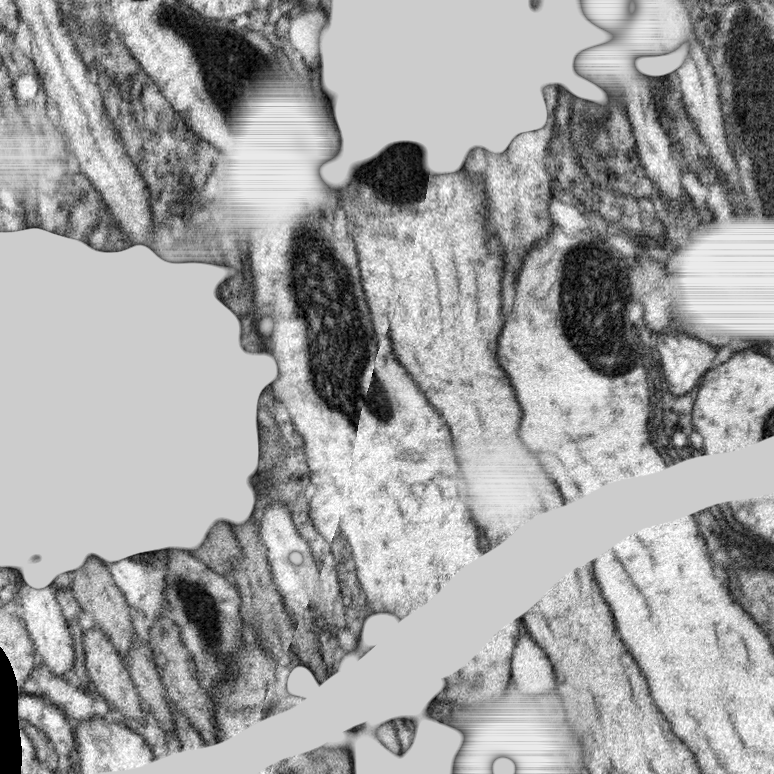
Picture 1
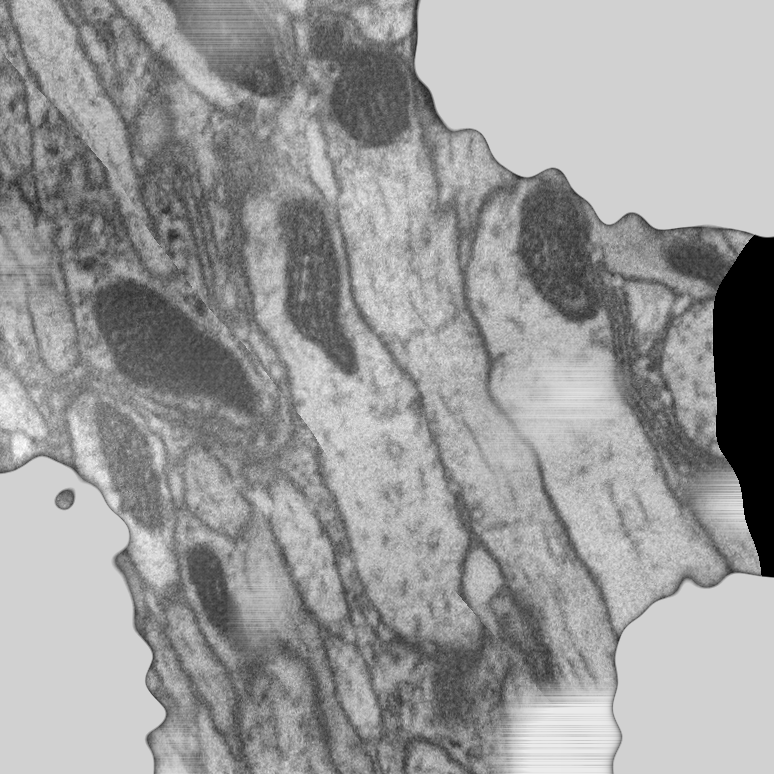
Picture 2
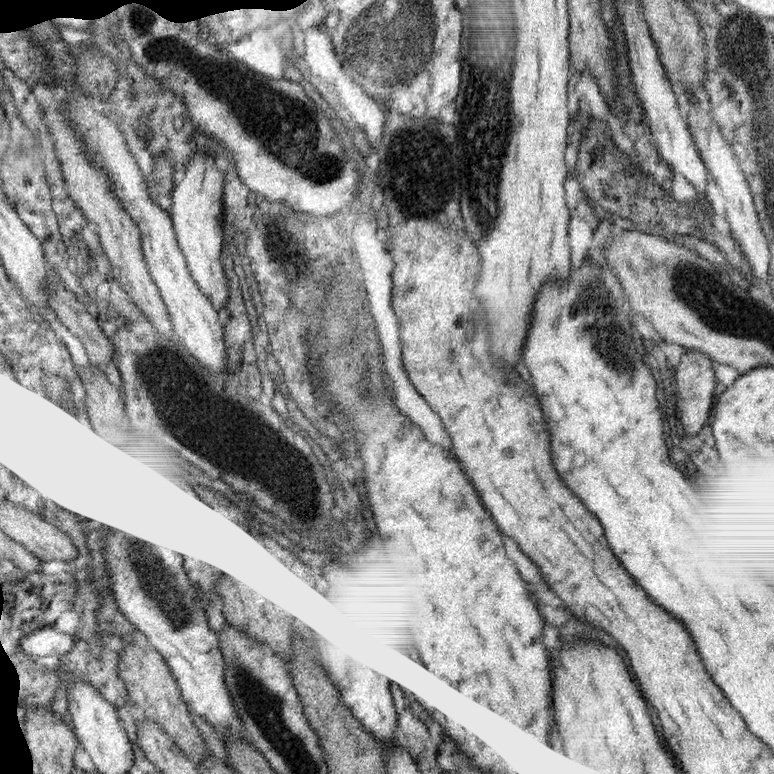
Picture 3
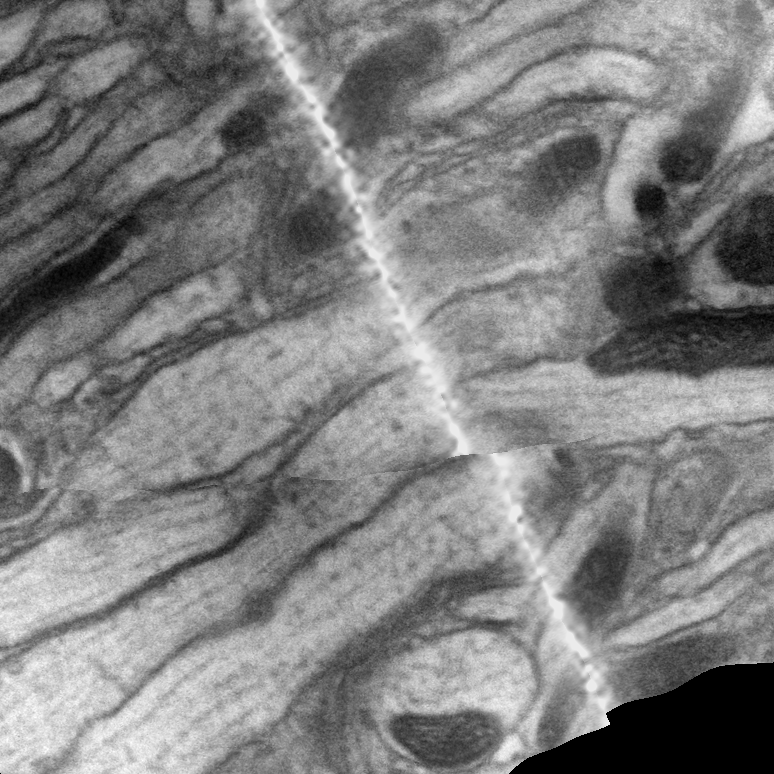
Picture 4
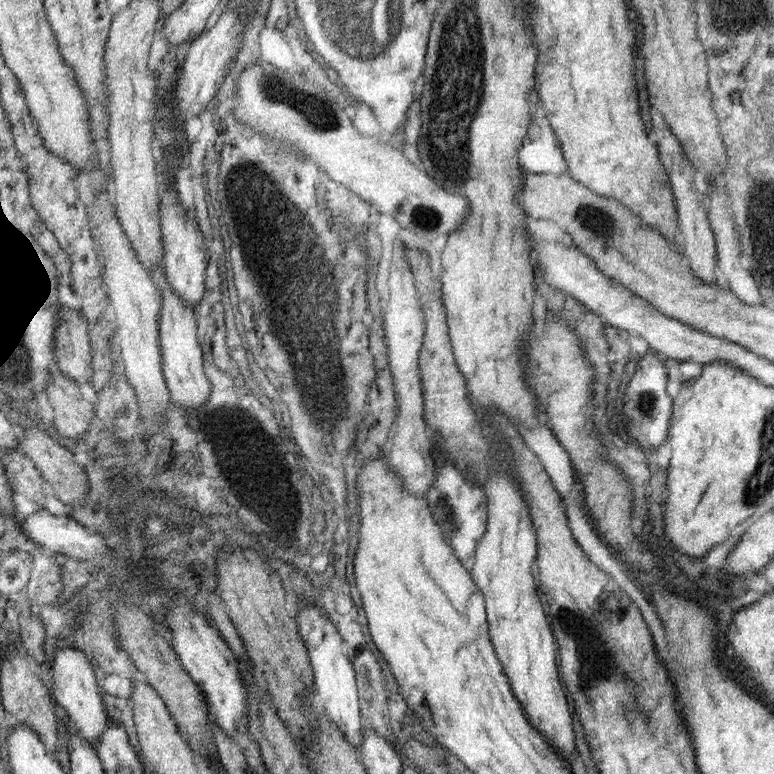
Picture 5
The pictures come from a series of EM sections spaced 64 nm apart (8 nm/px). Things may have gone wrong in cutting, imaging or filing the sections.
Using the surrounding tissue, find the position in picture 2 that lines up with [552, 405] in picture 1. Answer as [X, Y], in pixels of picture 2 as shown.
[520, 354]

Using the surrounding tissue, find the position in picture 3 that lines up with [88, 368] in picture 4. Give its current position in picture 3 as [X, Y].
[410, 772]

